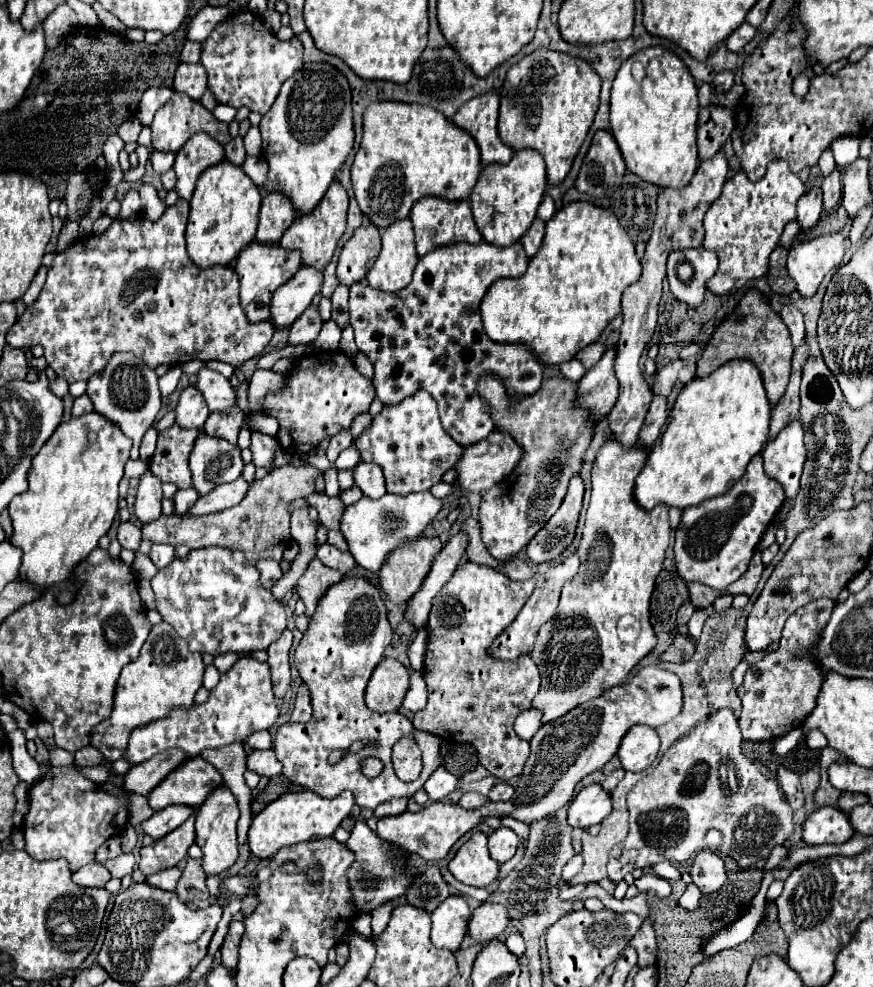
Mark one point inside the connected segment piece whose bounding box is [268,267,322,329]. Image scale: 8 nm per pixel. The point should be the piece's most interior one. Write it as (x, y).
(291, 299)

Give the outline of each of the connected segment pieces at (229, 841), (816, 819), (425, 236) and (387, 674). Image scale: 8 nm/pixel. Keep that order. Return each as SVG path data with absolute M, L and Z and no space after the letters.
M218 787L208 795L204 807L198 807L198 817L196 817L196 845L202 849L202 865L206 875L220 875L228 871L236 859L238 859L238 841L236 841L236 823L238 823L240 811L238 811L238 801L230 793L228 787Z
M820 807L812 813L802 831L802 839L808 845L824 845L824 843L846 843L854 835L848 817L836 807Z
M424 197L420 199L410 213L410 221L414 225L416 233L416 253L418 257L424 257L428 251L450 245L450 243L480 243L480 233L476 231L476 223L472 219L472 211L468 207L468 201L446 201L438 197Z
M382 659L366 687L366 705L376 713L398 711L410 687L408 669L396 659Z

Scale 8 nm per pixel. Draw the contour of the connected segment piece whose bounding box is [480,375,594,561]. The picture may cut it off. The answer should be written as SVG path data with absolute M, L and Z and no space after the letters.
M484 377L480 379L480 393L484 393L484 399L492 407L492 419L496 421L496 429L508 431L514 435L514 439L522 445L524 455L514 475L514 487L510 481L502 481L496 487L488 489L484 493L482 505L480 505L480 527L482 527L482 541L488 547L490 555L498 561L510 561L518 551L522 551L528 541L542 529L542 525L558 511L562 505L562 499L566 495L568 481L580 473L584 451L588 449L592 441L592 421L588 419L588 413L584 409L574 407L574 395L576 395L576 383L570 379L550 377L544 379L540 385L540 391L526 397L524 401L510 401L508 395L504 395L504 387L496 377Z

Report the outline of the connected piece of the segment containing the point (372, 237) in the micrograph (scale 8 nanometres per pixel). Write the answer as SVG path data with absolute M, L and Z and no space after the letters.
M364 223L356 229L352 239L346 241L338 267L336 277L342 285L350 287L358 281L362 281L368 275L368 269L374 265L376 257L380 253L380 233L372 223Z

